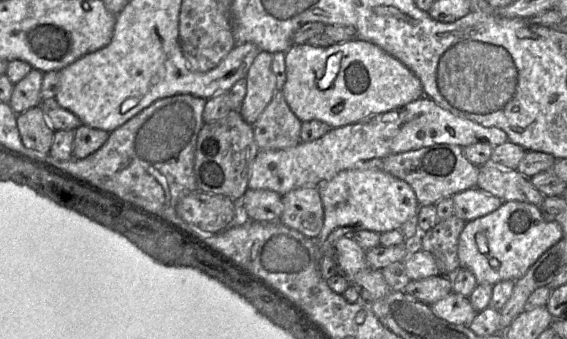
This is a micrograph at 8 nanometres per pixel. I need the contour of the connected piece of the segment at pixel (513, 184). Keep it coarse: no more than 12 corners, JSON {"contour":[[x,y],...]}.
{"contour":[[486,163],[476,187],[504,202],[541,206],[545,196],[519,171]]}

